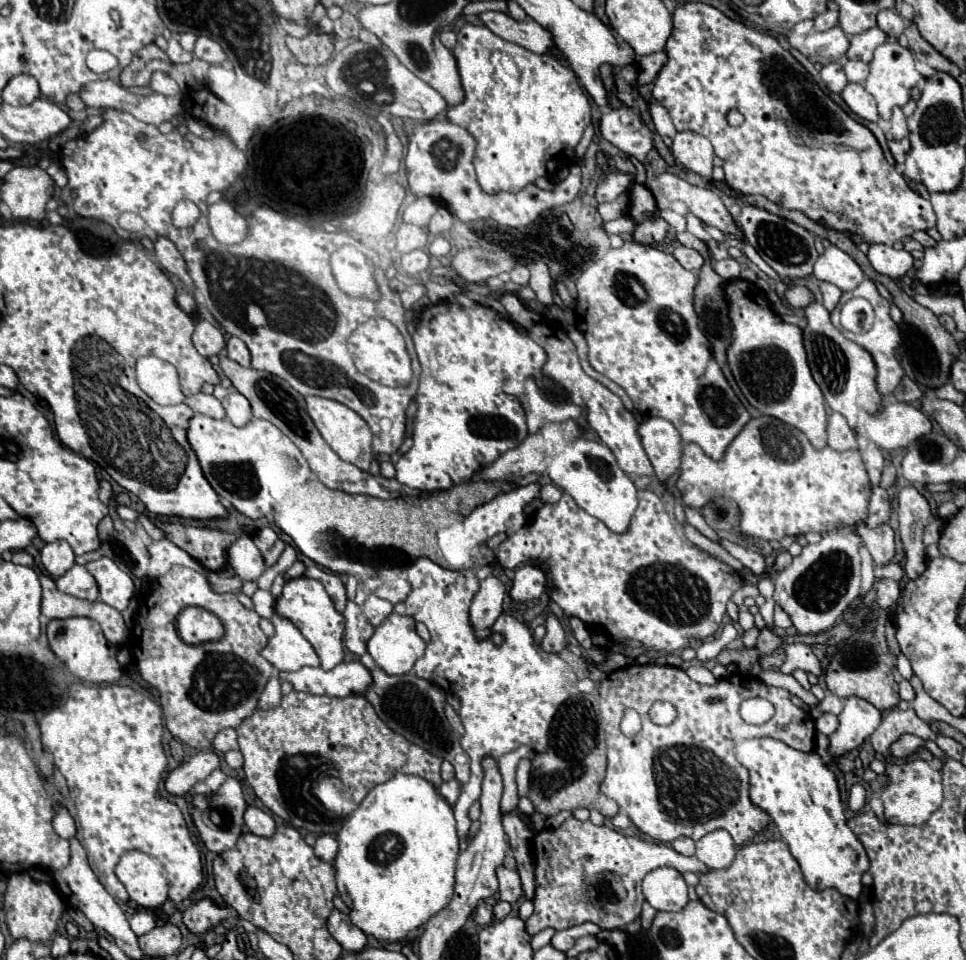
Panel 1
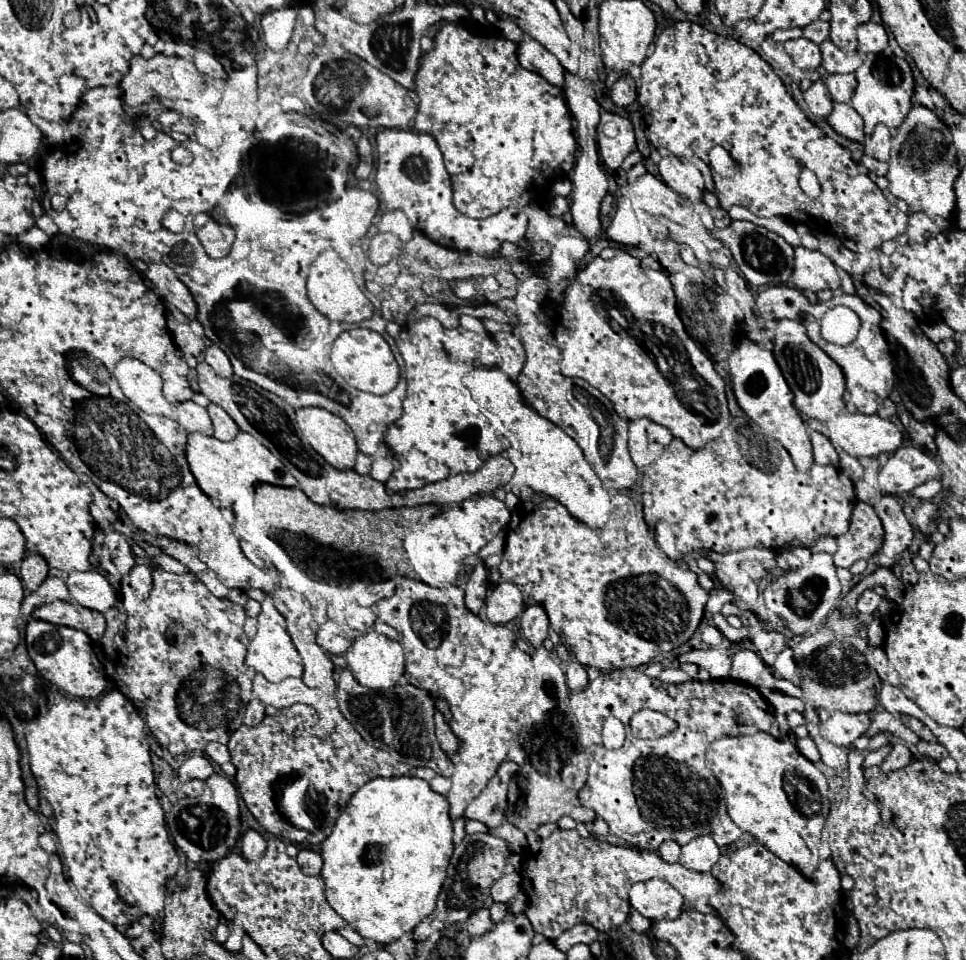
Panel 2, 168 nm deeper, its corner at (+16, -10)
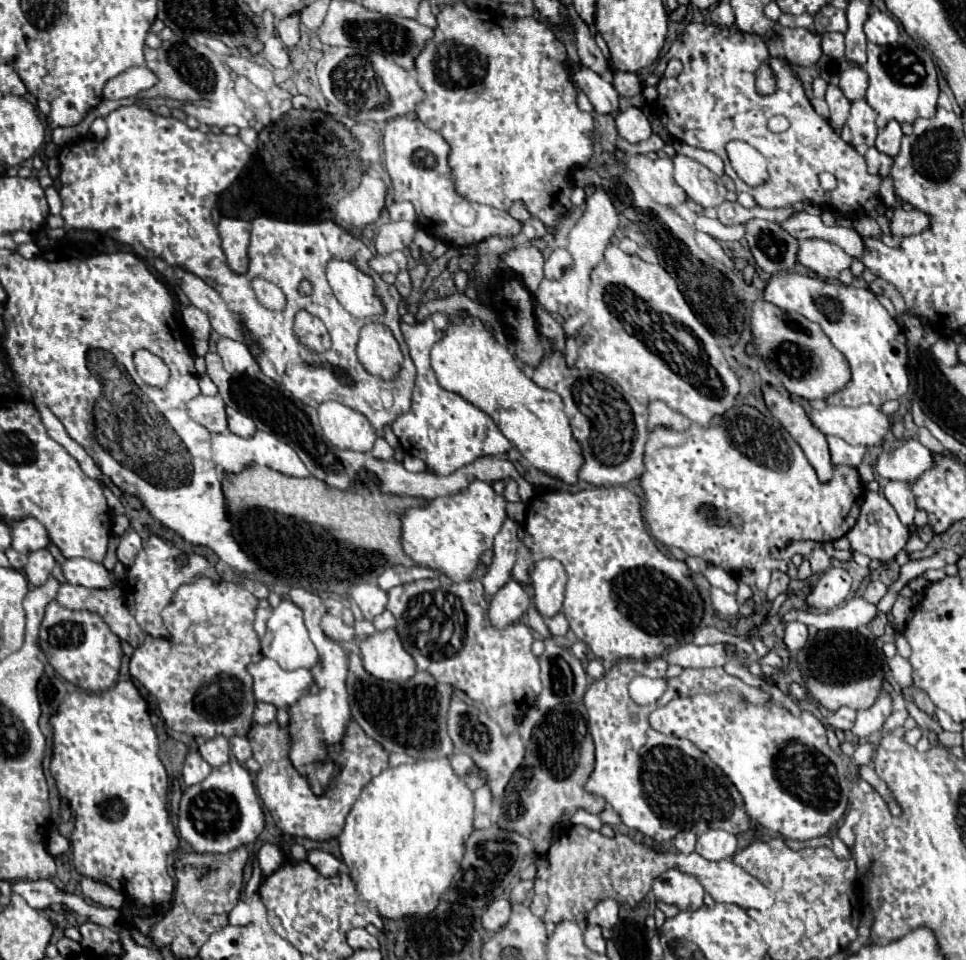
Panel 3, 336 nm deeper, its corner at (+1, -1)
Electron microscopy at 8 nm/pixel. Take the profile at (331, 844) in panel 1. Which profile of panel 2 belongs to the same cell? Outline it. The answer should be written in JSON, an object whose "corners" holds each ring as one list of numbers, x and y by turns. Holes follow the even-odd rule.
{"corners":[[300,849,296,861,300,863,300,869,306,875,320,875,322,871,322,857,312,849]]}

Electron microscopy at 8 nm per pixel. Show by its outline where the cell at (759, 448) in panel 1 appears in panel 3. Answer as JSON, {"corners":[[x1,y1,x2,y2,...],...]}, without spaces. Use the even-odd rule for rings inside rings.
{"corners":[[735,406,727,414,723,414,719,418,713,418,711,426,707,430,703,426,699,426,699,424,691,424,685,432,659,428,659,430,649,434,649,440,647,440,647,446,645,446,645,474,641,476,641,486,643,486,645,498,647,498,647,502,645,502,645,520,647,520,651,536,657,542,661,542,663,546,681,548,689,556,699,556,699,558,703,558,703,560,707,560,707,562,711,562,715,566,721,566,721,568,725,568,729,572,739,572,741,568,751,568,753,562,757,560,757,556,765,556,771,546,785,548,789,542,795,542,795,540,833,542,833,540,845,536,855,526,855,522,859,518,861,504,863,504,865,486,863,486,863,482,859,478,857,468,853,468,853,466,839,464,839,466,833,466,833,472,835,474,833,474,831,482,821,482,815,468,809,464,803,450,799,448,799,444,791,438,791,434,783,426,773,422,773,418,763,416,753,406]]}

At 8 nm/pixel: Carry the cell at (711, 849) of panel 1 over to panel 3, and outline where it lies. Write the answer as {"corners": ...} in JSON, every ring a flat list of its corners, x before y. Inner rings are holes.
{"corners":[[707,830,697,838,695,852,707,860,719,862,731,858,737,850,737,838,725,830]]}

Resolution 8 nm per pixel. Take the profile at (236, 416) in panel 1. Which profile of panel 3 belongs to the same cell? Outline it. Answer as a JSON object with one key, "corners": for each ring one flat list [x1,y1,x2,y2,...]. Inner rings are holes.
{"corners":[[227,408,227,420,229,420,229,430,237,436,243,436,243,438,249,438,253,436,255,432,255,422,245,416,243,412,235,410,235,408]]}

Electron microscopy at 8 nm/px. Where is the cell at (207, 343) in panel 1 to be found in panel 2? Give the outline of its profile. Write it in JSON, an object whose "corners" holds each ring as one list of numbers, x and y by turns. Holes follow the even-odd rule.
{"corners":[[176,323,176,325,172,327,172,337,174,337,174,341,180,345,180,349,184,351,184,355,196,357,196,355,200,355,200,353,204,351,204,339,196,335,196,333,190,329,188,323]]}

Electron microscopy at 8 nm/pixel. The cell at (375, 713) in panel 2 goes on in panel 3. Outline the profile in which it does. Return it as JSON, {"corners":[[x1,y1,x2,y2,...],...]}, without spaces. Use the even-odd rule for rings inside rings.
{"corners":[[357,654,349,656,347,692,351,704,351,716,359,722,369,738,375,738,385,750,405,750,417,760,449,758,455,752,453,740,447,734,447,710,453,688,449,684,435,682,431,674,417,672,405,684,393,684,373,678,361,664]]}

